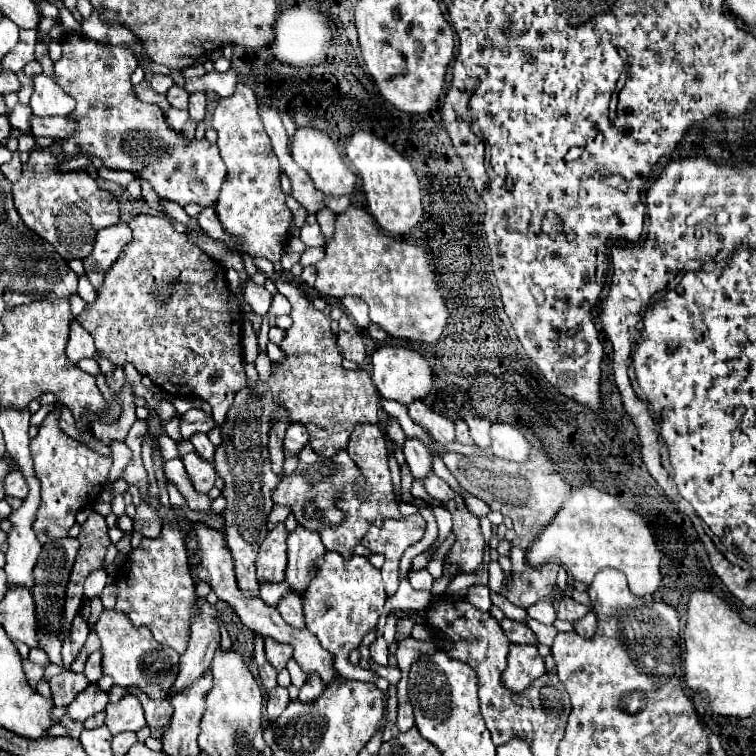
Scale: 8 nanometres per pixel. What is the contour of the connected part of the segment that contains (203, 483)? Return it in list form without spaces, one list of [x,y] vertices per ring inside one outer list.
[[[195,451],[187,453],[183,457],[183,463],[185,463],[185,469],[189,473],[189,479],[191,479],[193,487],[195,487],[195,491],[197,493],[209,493],[213,483],[215,483],[215,477],[217,477],[215,467],[211,463],[203,461]]]

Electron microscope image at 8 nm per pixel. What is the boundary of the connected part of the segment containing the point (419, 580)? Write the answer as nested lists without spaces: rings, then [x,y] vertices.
[[[421,570],[416,572],[410,571],[407,579],[415,590],[430,591],[434,583],[434,578],[431,576],[431,574],[423,573]]]

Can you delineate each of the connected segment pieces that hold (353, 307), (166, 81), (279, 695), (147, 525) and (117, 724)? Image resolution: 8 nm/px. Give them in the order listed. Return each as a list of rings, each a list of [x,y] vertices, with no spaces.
[[[343,297],[341,305],[345,313],[351,317],[351,321],[359,327],[365,329],[369,325],[369,315],[367,315],[367,303],[359,297]]]
[[[155,75],[153,81],[151,81],[151,87],[157,91],[157,93],[167,93],[167,89],[173,85],[173,79],[169,75]]]
[[[277,687],[275,691],[271,691],[267,695],[267,717],[269,717],[269,721],[275,721],[283,713],[287,703],[289,703],[289,695],[287,695],[285,687]]]
[[[147,503],[137,505],[137,515],[133,519],[133,529],[137,533],[141,533],[143,537],[155,539],[161,533],[161,521],[157,519],[153,507],[149,507]]]
[[[125,695],[121,701],[109,703],[105,715],[105,725],[113,735],[121,731],[139,731],[147,725],[141,703],[135,695]]]

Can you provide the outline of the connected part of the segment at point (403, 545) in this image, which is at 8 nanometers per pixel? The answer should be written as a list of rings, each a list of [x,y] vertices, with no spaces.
[[[415,513],[403,519],[387,519],[381,527],[371,525],[367,531],[367,537],[363,537],[361,545],[367,547],[373,553],[381,553],[385,557],[385,563],[381,567],[381,575],[385,581],[387,595],[395,595],[401,573],[399,573],[399,559],[405,553],[407,547],[417,543],[425,533],[425,519]]]

